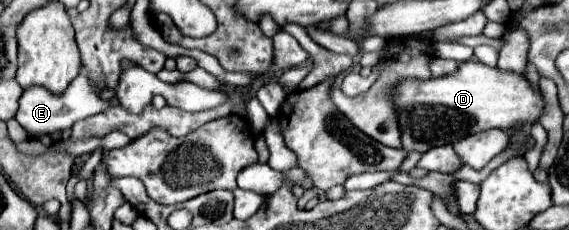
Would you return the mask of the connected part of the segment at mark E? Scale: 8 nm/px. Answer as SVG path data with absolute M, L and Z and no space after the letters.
M80 73L68 85L68 89L60 95L48 93L48 89L42 85L32 85L32 87L24 89L18 105L20 107L16 113L16 121L30 133L30 137L42 137L42 135L52 135L54 131L64 131L64 129L72 127L76 121L98 115L98 113L106 111L108 107L112 107L108 101L98 97L96 89L92 87L92 83L88 81L88 77L84 73Z

